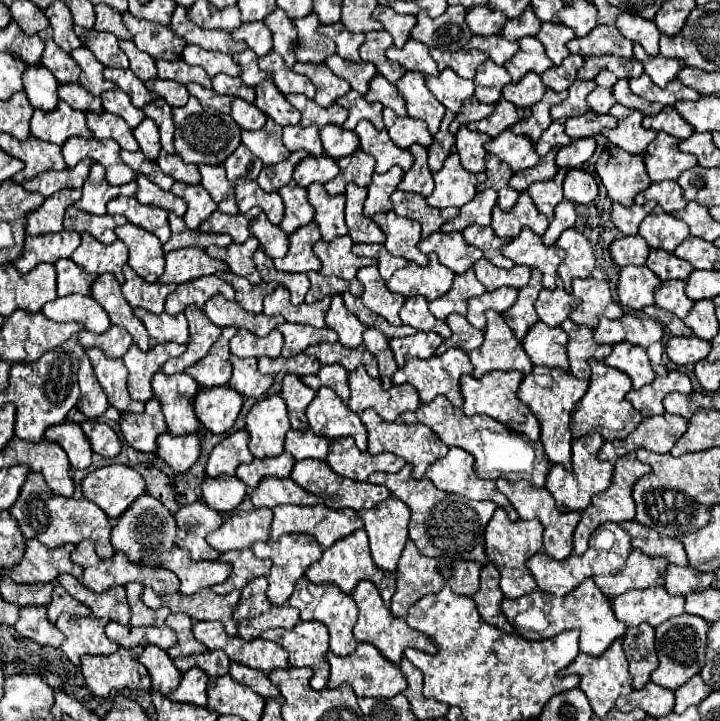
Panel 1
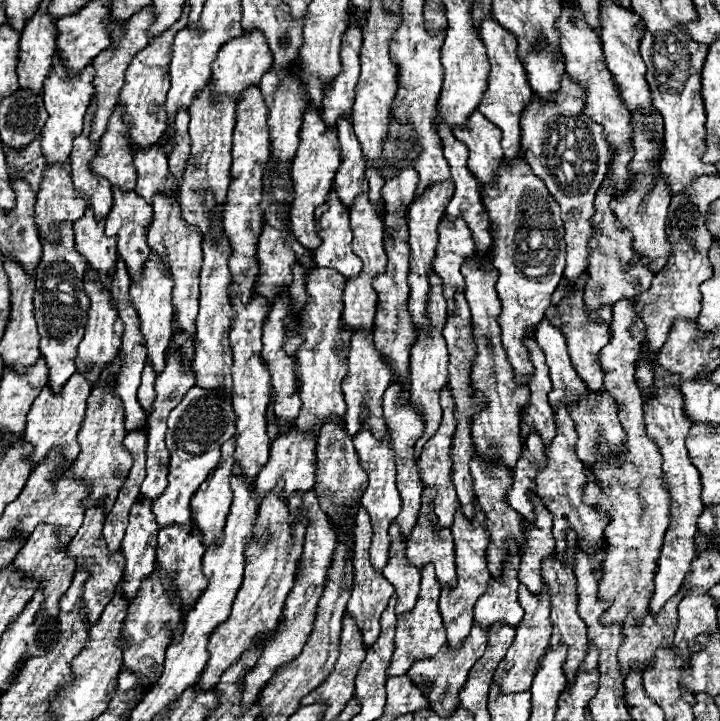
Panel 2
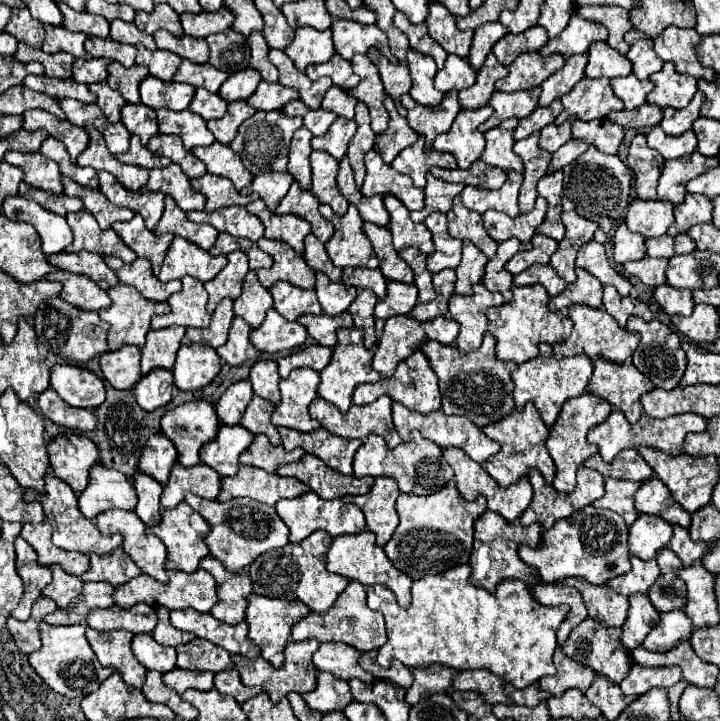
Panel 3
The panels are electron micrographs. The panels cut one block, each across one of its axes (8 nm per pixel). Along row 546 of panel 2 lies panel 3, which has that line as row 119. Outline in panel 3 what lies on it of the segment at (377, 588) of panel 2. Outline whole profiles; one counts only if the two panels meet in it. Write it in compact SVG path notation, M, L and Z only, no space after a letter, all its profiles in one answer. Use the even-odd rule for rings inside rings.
M358 102L354 120L356 120L356 124L358 124L358 132L356 132L354 138L350 140L348 158L350 158L350 166L352 166L352 170L354 170L356 186L360 188L360 186L362 186L362 180L364 180L364 176L366 176L364 154L374 148L376 134L374 134L372 128L370 128L370 116L368 116L368 108L366 108L364 102Z

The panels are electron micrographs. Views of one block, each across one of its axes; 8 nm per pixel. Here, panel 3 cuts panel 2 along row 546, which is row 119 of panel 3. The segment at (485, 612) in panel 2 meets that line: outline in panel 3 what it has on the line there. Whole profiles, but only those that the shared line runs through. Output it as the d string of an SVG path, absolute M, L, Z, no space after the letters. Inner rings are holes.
M508 118L508 120L504 120L502 124L498 124L496 128L488 130L484 134L484 138L486 138L486 150L482 154L482 160L488 166L498 166L504 172L508 172L508 170L524 172L522 160L512 150L512 146L514 146L512 134L514 134L516 126L518 126L518 120L516 118Z

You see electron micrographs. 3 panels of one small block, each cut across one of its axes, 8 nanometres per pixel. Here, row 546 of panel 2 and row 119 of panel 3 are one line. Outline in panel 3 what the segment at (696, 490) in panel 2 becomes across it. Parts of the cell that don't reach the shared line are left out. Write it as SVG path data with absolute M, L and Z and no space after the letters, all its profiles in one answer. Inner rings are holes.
M698 90L686 108L664 108L664 118L660 122L662 130L670 136L680 136L692 128L692 122L700 116L700 108L704 104L704 96Z

